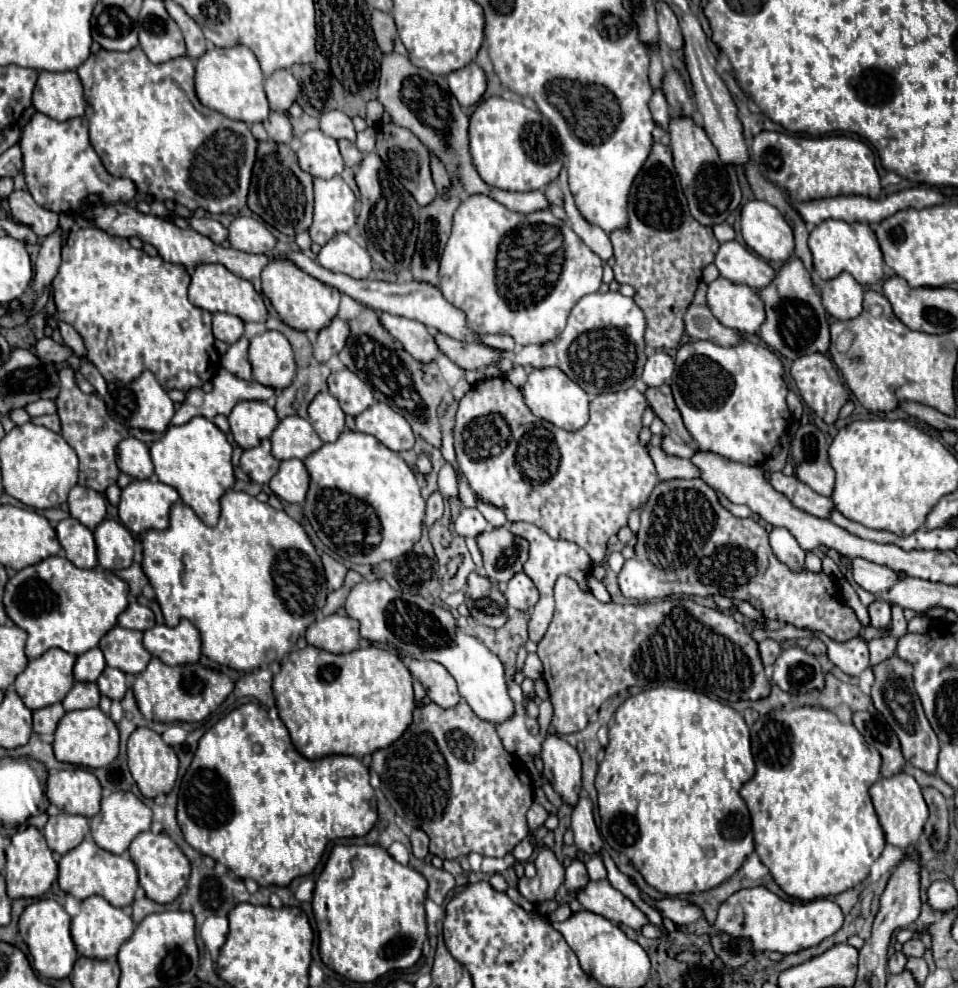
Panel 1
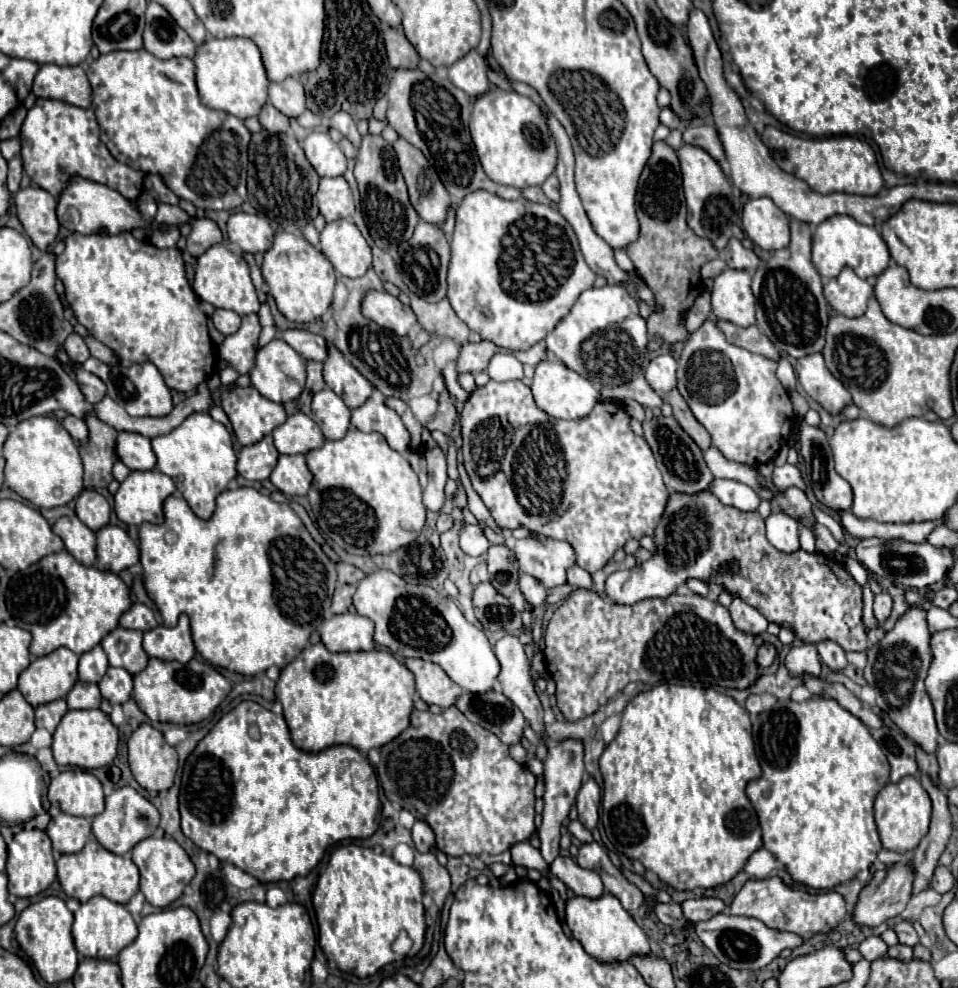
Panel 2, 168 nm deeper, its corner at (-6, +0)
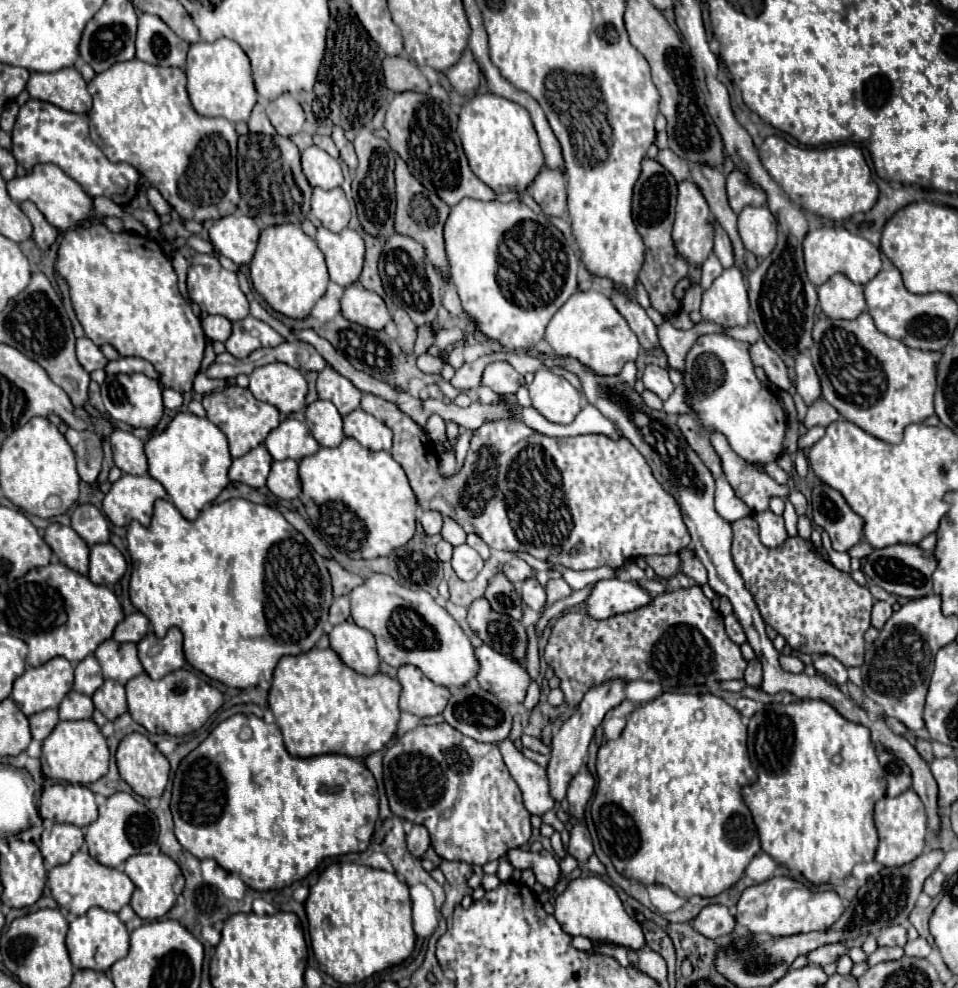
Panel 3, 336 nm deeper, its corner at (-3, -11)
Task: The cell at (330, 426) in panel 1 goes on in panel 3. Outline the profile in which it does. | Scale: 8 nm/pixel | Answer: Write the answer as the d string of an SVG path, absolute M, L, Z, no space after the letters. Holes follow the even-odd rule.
M317 400L317 402L309 404L305 416L307 416L307 426L309 426L313 438L317 438L317 442L321 446L337 448L341 444L341 440L345 438L341 414L337 412L337 408L331 402Z

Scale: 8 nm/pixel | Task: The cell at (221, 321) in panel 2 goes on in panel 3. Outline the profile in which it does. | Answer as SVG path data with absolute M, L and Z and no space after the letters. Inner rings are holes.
M205 316L203 318L203 332L211 340L225 342L231 334L231 322L225 316Z

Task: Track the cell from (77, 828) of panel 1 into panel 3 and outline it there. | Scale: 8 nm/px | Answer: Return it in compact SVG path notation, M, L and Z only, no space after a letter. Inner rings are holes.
M55 824L51 834L43 832L41 836L41 854L49 868L67 864L73 854L83 846L85 834L79 826L73 824Z

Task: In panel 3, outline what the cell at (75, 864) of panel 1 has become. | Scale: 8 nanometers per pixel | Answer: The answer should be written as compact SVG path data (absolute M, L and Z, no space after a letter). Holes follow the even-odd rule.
M79 850L67 864L55 866L49 872L47 884L49 884L51 894L57 900L57 904L61 908L69 910L73 916L81 916L81 914L85 914L93 906L99 906L99 908L109 910L109 912L119 912L125 904L129 904L131 894L135 890L135 884L131 882L131 878L123 870L107 868L107 866L99 864L85 850Z

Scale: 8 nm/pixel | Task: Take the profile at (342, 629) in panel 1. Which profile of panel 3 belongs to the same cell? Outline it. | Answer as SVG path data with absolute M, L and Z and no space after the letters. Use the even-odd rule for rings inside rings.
M337 624L329 634L331 650L337 652L339 660L359 674L371 676L379 672L379 656L375 650L375 638L357 624Z

